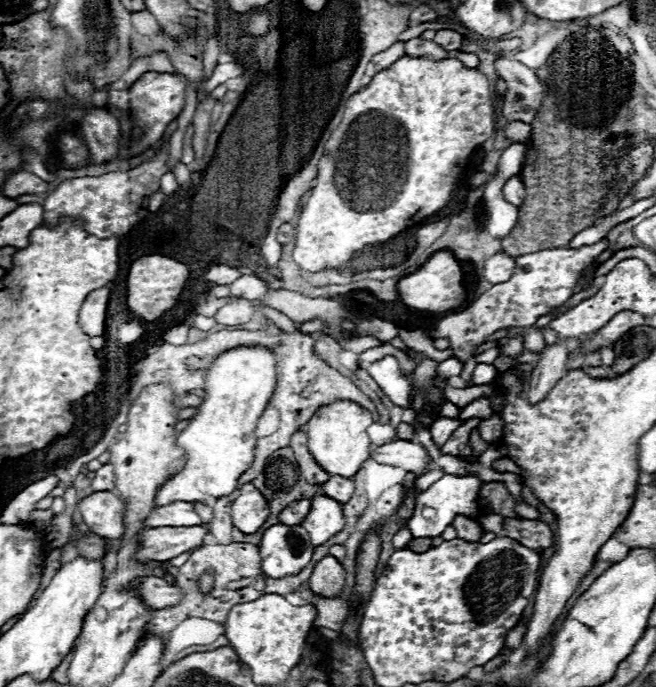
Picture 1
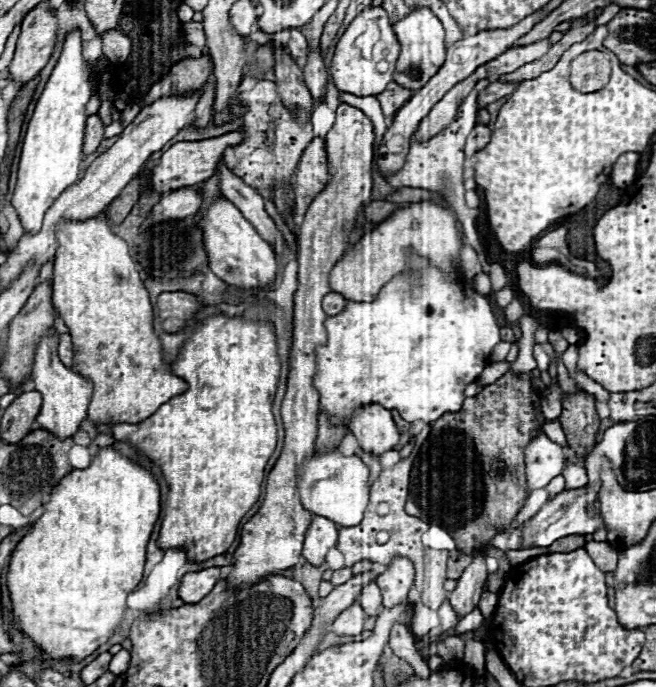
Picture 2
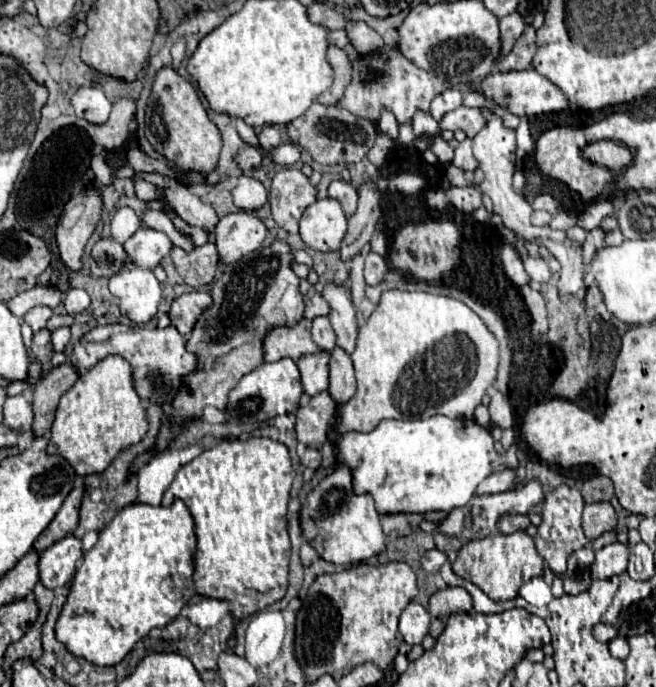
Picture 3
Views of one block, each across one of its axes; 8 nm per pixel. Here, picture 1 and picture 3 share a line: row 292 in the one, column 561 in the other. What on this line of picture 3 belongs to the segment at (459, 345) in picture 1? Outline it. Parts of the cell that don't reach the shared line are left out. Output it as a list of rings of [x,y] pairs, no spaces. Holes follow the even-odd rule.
[[[560,484],[560,486],[556,486],[554,490],[548,492],[548,498],[544,498],[542,524],[538,526],[538,534],[534,536],[534,542],[536,542],[538,554],[546,560],[546,564],[550,566],[550,570],[554,574],[564,574],[566,558],[574,550],[590,544],[590,540],[582,532],[582,520],[580,520],[582,508],[584,508],[584,500],[582,500],[582,494],[576,486]]]

